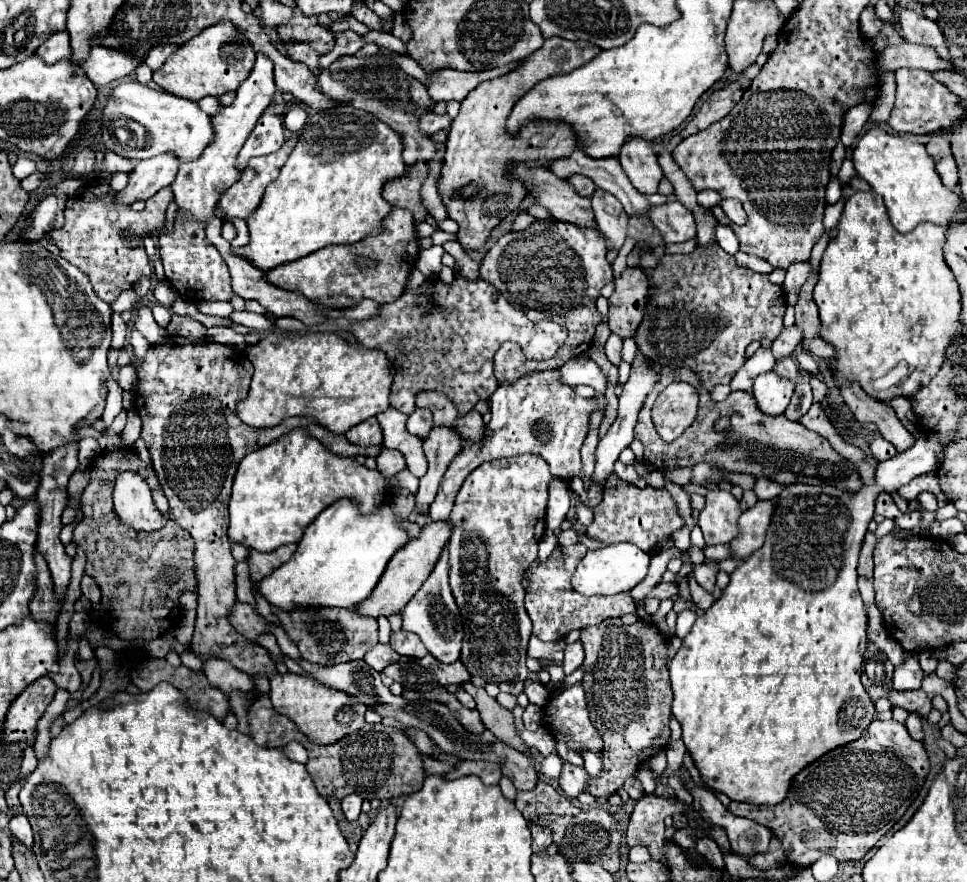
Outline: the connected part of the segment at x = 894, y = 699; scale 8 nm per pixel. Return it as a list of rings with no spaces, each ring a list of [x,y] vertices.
[[[922,689],[914,691],[914,693],[894,693],[892,691],[888,699],[890,699],[892,705],[902,707],[908,713],[916,713],[920,717],[928,717],[928,713],[932,711],[932,701],[930,701],[930,697]]]

